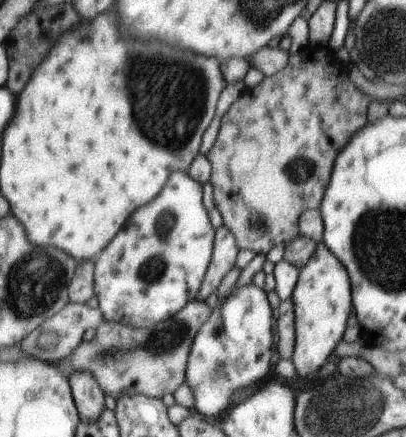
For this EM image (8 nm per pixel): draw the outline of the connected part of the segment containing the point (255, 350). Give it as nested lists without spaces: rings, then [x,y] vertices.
[[[253,283],[233,290],[221,304],[212,309],[209,318],[201,325],[193,339],[186,366],[186,383],[193,391],[195,408],[201,414],[207,418],[223,414],[229,408],[235,390],[263,382],[274,370],[274,366],[271,365],[271,356],[273,356],[271,316],[273,312],[267,294]]]

